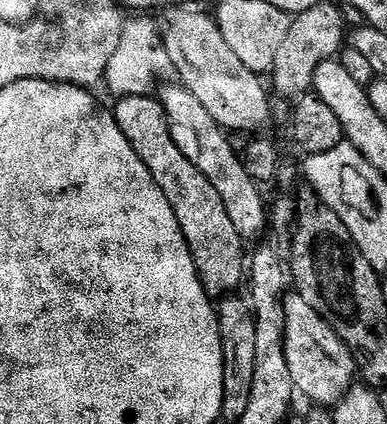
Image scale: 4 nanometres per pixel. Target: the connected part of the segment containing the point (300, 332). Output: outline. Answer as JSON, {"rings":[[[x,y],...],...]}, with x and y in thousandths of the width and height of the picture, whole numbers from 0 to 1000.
{"rings":[[[744,689],[731,703],[731,722],[742,755],[742,795],[731,802],[731,816],[752,901],[798,943],[824,955],[863,958],[910,915],[907,887],[922,880],[917,844],[886,802],[850,771],[850,762],[840,762],[840,752],[829,752],[829,743],[819,743],[819,733],[809,733],[809,724],[798,724],[798,715],[788,715],[773,691]]]}

